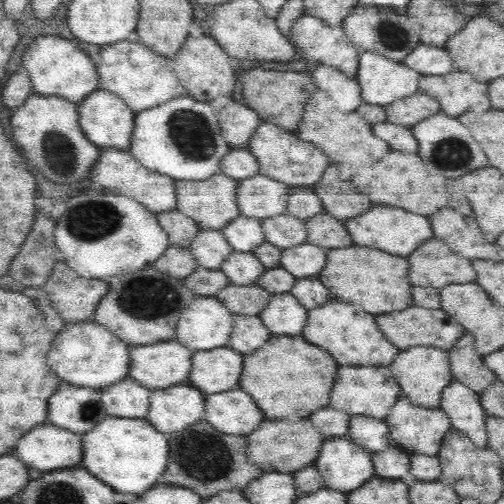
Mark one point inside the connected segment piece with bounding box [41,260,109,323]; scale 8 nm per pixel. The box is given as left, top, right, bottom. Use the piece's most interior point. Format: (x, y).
(75, 298)

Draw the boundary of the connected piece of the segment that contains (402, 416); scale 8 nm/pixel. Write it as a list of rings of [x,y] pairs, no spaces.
[[[403,397],[396,402],[384,420],[390,431],[391,445],[407,450],[411,454],[421,453],[427,456],[438,455],[444,436],[452,428],[451,418],[440,407],[436,409],[420,407]]]

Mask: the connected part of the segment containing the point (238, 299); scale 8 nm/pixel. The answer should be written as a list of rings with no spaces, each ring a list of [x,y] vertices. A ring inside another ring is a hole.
[[[231,283],[214,295],[230,312],[236,315],[257,315],[268,306],[275,294],[255,283],[238,285]]]

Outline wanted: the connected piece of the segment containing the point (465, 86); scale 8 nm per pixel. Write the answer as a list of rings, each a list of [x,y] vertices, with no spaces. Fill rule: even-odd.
[[[453,70],[445,75],[422,75],[419,93],[438,100],[441,112],[452,118],[472,112],[476,118],[490,108],[486,81],[478,81],[469,72]]]

